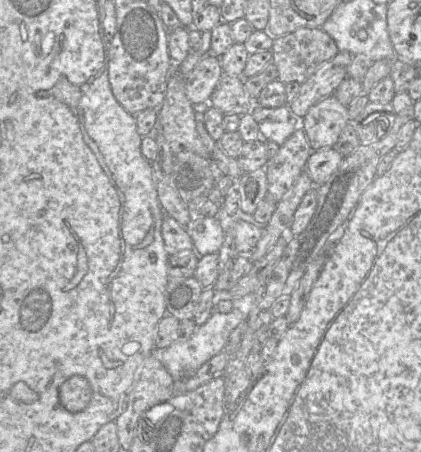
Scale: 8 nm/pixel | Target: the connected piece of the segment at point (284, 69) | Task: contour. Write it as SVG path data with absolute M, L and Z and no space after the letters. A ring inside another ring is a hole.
M302 27L294 32L274 38L271 48L272 63L278 70L278 79L284 84L305 82L322 64L332 59L338 52L333 38L320 28Z

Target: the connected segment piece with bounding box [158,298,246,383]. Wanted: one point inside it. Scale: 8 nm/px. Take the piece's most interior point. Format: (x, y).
(183, 358)

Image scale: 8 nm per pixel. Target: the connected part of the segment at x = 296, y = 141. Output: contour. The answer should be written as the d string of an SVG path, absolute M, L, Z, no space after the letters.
M297 128L264 168L267 175L267 195L279 202L298 177L306 172L311 153L312 148L304 130Z

